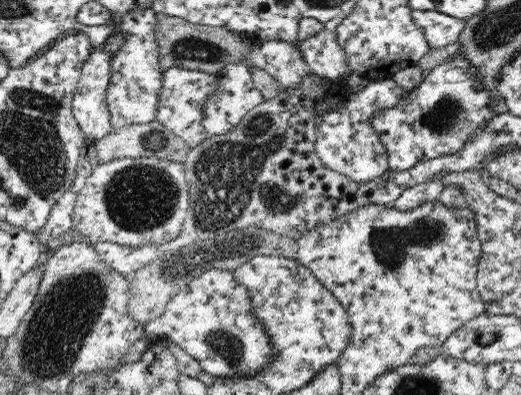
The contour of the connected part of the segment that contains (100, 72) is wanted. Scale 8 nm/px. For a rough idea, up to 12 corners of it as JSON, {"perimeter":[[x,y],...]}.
{"perimeter":[[112,34],[82,68],[72,112],[91,141],[113,130],[106,103],[111,59],[126,37]]}

